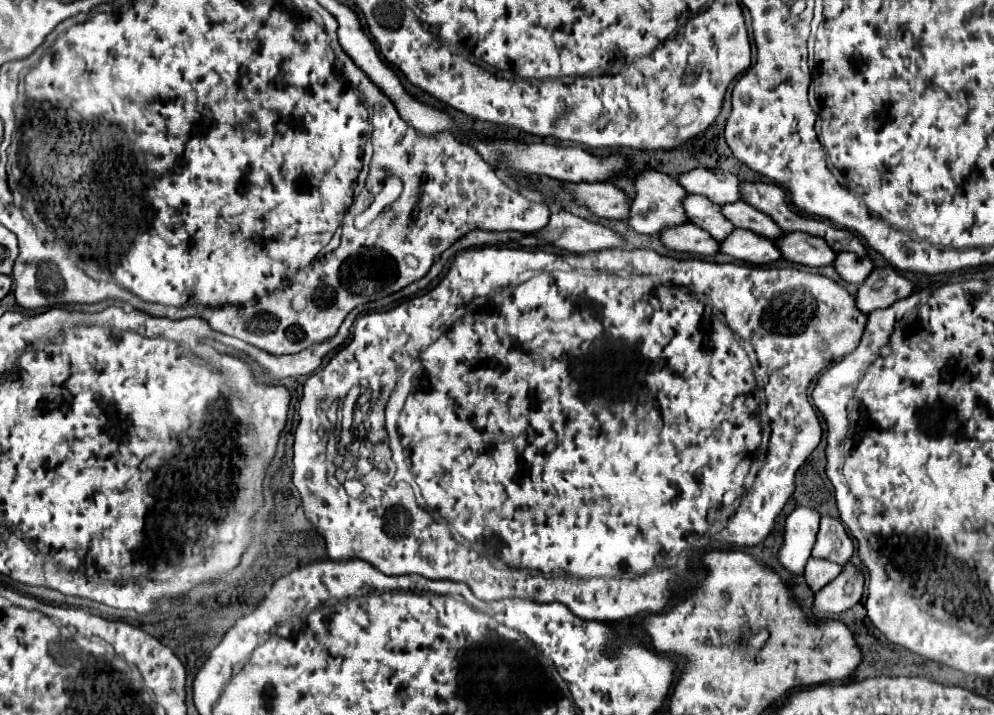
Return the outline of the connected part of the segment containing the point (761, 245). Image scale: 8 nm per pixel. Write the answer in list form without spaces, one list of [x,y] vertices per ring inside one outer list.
[[[736,228],[720,244],[720,252],[754,266],[764,266],[782,260],[780,248],[776,248],[774,240],[764,240],[764,236],[756,236],[754,232],[744,232],[742,228]]]

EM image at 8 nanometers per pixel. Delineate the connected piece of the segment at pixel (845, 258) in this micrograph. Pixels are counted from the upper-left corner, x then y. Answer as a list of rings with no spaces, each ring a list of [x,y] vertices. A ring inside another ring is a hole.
[[[840,252],[836,256],[834,268],[838,270],[842,280],[852,282],[852,284],[862,284],[870,276],[870,272],[874,268],[874,262],[868,254],[866,256],[856,256],[852,252]]]

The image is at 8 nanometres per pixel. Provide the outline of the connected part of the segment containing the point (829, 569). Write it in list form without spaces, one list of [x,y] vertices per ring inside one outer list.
[[[810,558],[804,570],[804,578],[810,586],[812,592],[818,592],[820,588],[824,588],[828,582],[832,582],[838,574],[840,574],[842,566],[832,564],[830,560],[814,560]]]

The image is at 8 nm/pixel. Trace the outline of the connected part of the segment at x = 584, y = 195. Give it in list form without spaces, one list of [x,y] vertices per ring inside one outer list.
[[[582,182],[568,184],[568,188],[576,194],[576,200],[602,218],[628,220],[630,216],[630,196],[610,182]]]

